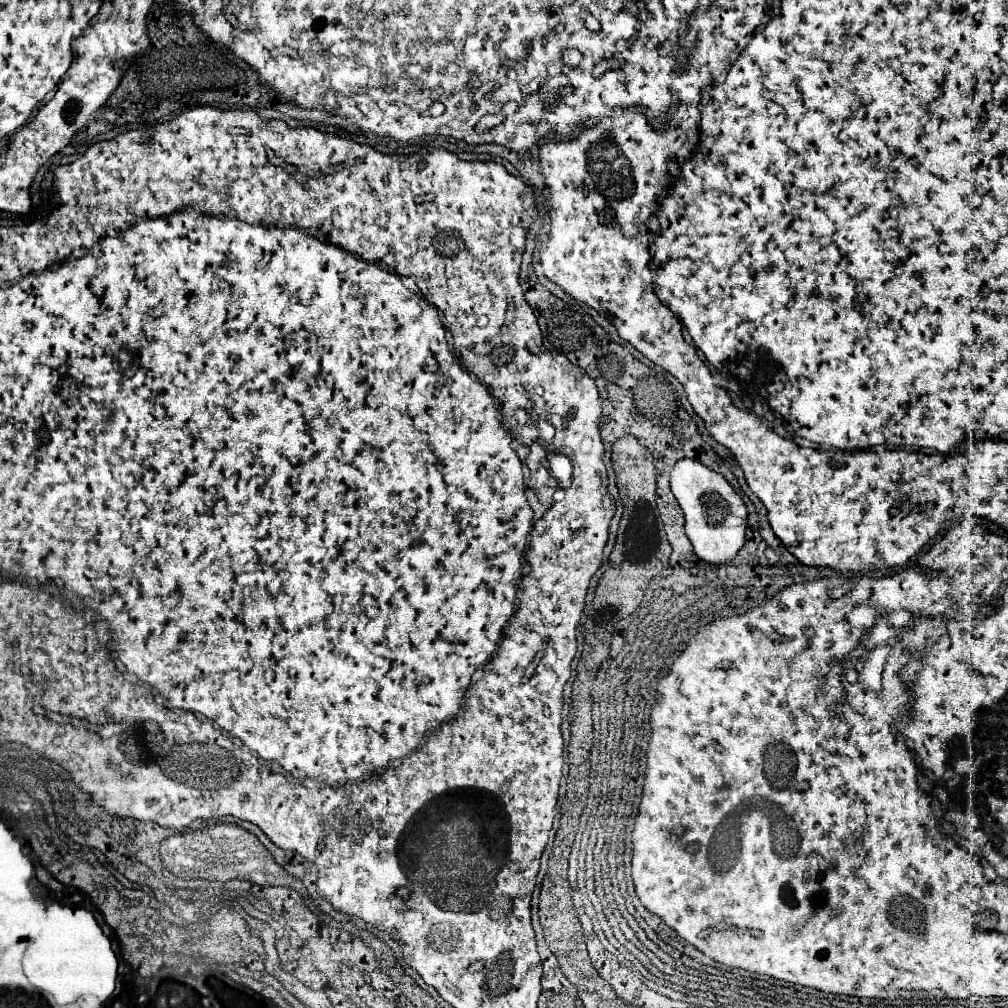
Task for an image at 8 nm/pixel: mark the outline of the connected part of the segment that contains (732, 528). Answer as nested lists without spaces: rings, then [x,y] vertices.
[[[679,460],[671,472],[671,490],[685,514],[685,534],[695,554],[707,564],[727,564],[745,544],[747,510],[739,494],[717,472],[697,460]]]

